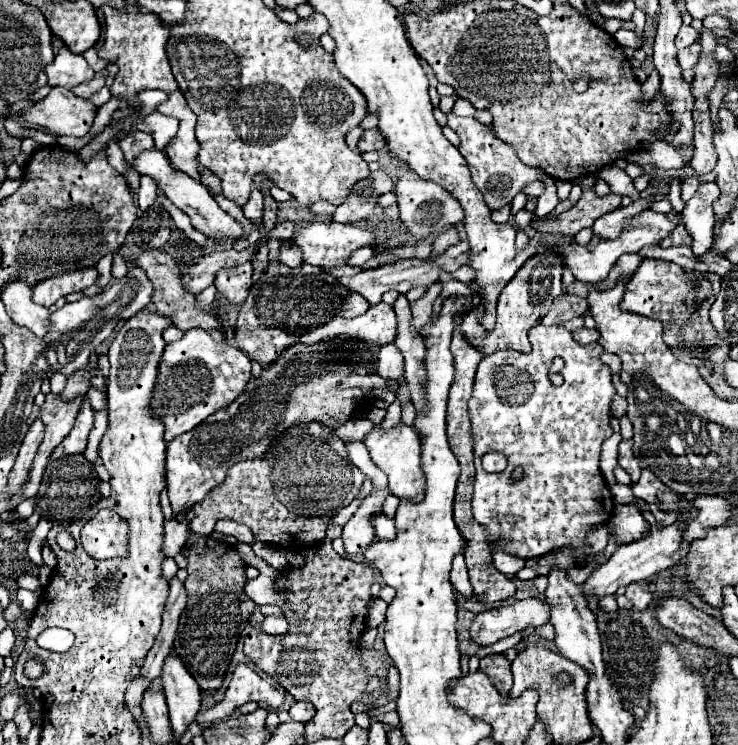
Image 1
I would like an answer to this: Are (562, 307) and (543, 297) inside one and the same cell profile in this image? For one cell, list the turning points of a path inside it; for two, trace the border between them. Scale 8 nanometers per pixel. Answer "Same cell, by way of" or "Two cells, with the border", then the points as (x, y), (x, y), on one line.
Two cells, with the border (540, 323), (540, 321), (549, 313), (549, 310), (553, 305), (553, 300), (562, 295), (564, 291)

